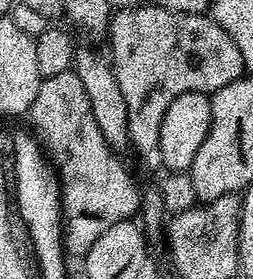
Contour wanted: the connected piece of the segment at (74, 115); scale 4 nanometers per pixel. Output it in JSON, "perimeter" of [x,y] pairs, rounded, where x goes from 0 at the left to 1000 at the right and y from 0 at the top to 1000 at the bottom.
{"perimeter":[[[241,262],[178,280],[142,341],[134,376],[111,409],[115,430],[134,430],[150,459],[146,502],[162,530],[190,552],[241,652],[245,785],[253,817],[245,824],[245,875],[257,903],[281,925],[336,925],[348,900],[364,900],[364,871],[478,792],[510,792],[549,760],[561,731],[565,695],[545,692],[545,663],[514,624],[514,606],[478,577],[470,552],[439,534],[431,513],[411,498],[395,455],[379,455],[379,427],[356,405],[356,373],[332,326],[332,297],[316,297],[304,262]]]}

